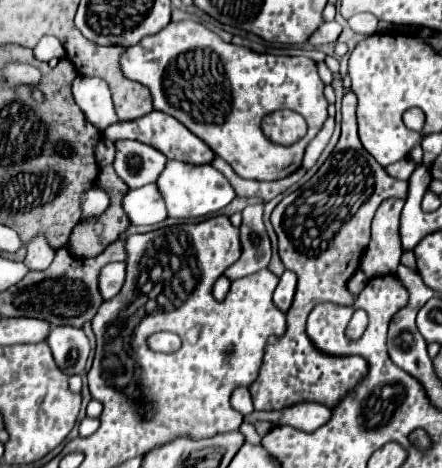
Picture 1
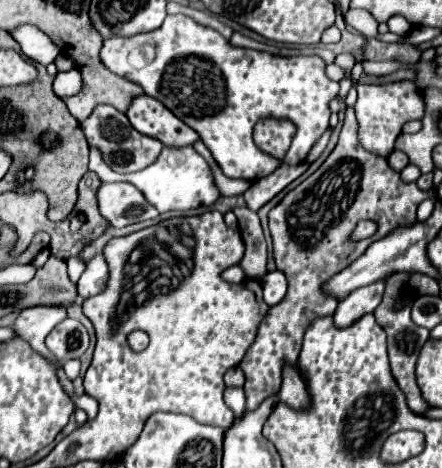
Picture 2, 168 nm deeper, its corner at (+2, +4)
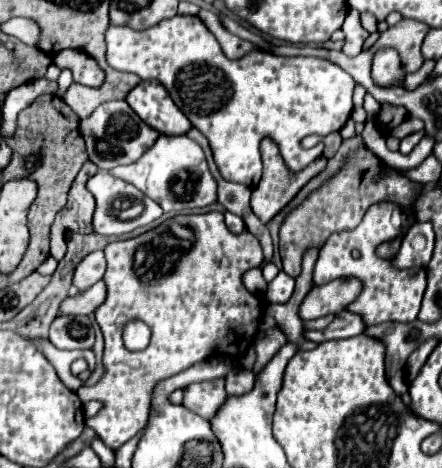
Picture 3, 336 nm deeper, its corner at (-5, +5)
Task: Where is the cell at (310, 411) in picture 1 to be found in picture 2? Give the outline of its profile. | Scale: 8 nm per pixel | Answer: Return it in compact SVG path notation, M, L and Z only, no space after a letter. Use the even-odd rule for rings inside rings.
M291 363L283 365L283 383L279 389L279 401L285 401L295 409L303 409L309 405L305 381L301 379L301 373Z

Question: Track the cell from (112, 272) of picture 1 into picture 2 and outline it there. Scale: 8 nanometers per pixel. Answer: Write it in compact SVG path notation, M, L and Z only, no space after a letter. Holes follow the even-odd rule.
M99 253L91 261L87 261L85 271L83 271L81 279L77 281L77 293L83 299L93 297L93 293L99 293L105 287L107 279L109 279L109 269L105 265L105 259Z

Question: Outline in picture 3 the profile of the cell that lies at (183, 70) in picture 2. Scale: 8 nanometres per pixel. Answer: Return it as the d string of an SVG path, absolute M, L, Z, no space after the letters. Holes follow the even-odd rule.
M174 16L142 32L130 30L128 26L110 26L106 32L106 44L108 64L114 70L138 74L142 80L158 80L164 84L174 104L186 114L192 126L208 138L222 178L246 184L250 188L254 188L262 176L262 158L258 146L264 136L270 136L280 146L286 164L298 172L316 160L324 150L322 142L310 150L302 150L300 140L308 134L326 136L340 130L352 112L354 80L330 60L314 56L276 56L262 50L252 50L240 60L228 60L220 50L216 36L198 16Z

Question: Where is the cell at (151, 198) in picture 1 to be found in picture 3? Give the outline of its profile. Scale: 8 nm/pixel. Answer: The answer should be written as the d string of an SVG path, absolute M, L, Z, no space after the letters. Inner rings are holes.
M98 170L98 174L88 180L88 190L96 198L94 232L98 232L98 234L106 234L106 236L108 234L114 234L114 236L126 234L126 232L132 232L134 228L146 226L162 216L162 208L154 200L144 196L136 186L110 176L106 170Z

